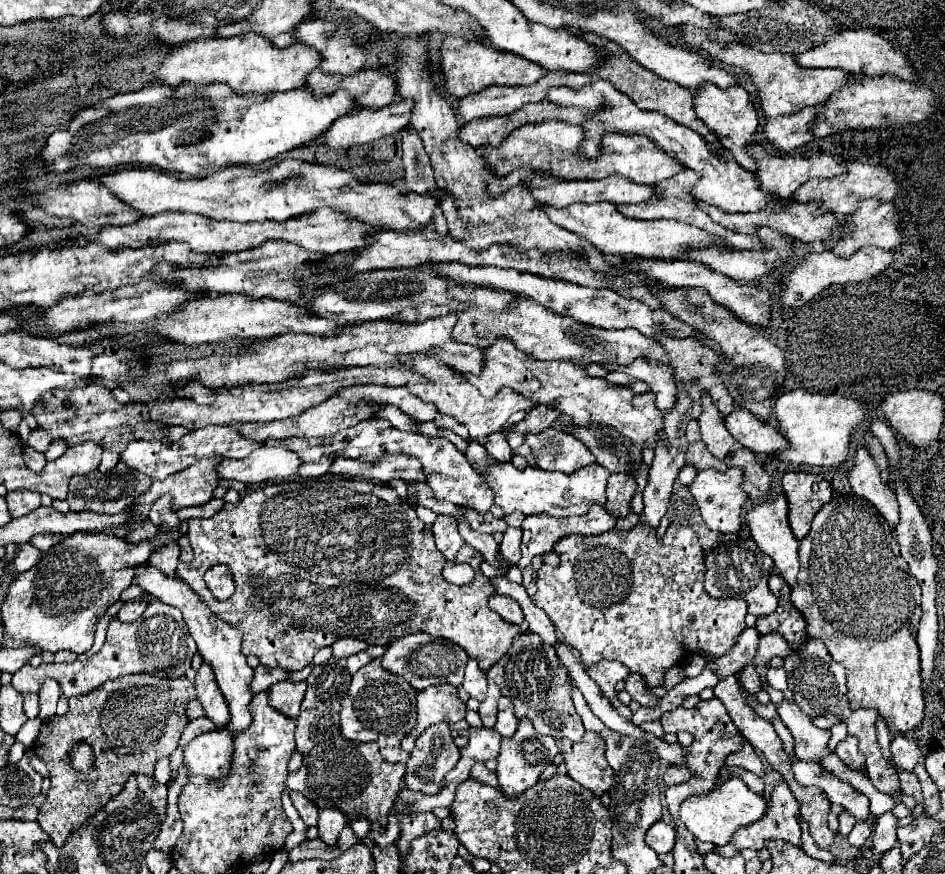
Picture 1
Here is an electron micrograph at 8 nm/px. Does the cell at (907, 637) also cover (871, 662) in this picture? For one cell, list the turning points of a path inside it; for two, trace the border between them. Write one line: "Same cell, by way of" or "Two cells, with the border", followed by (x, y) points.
Same cell, by way of (893, 658)

